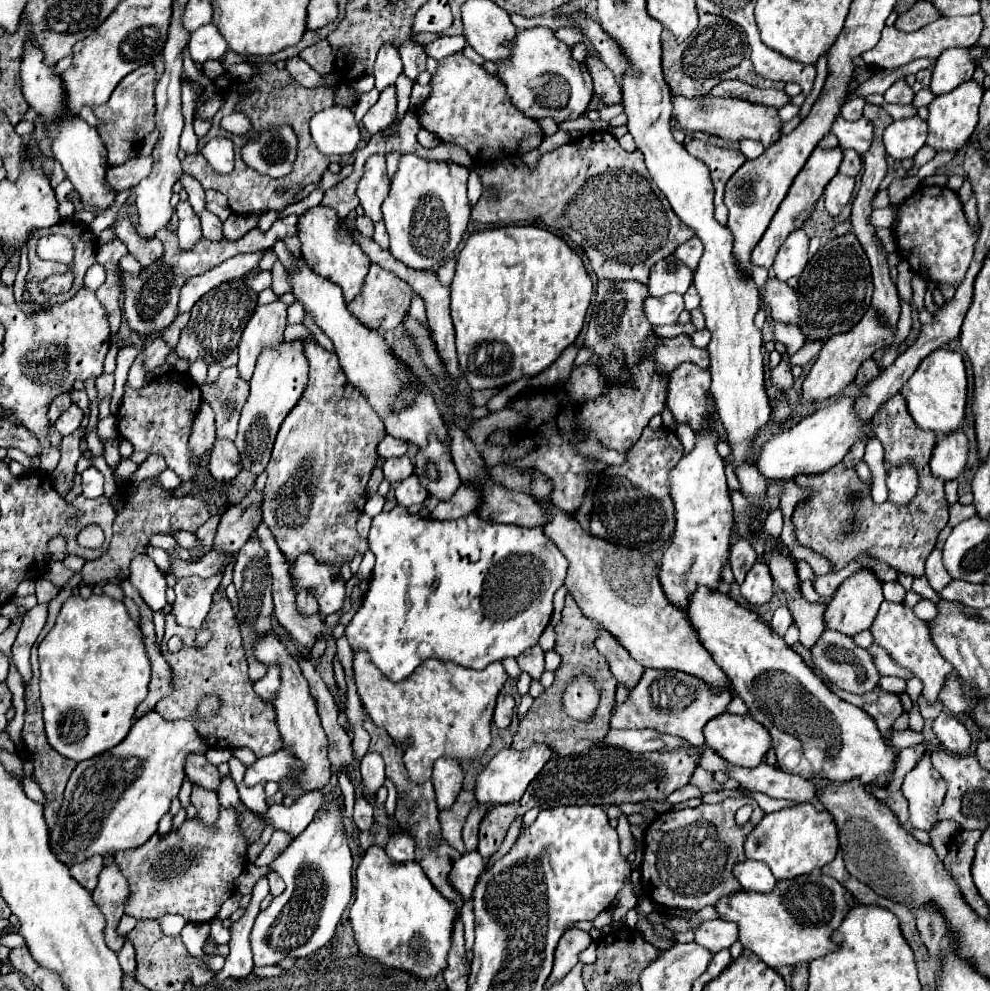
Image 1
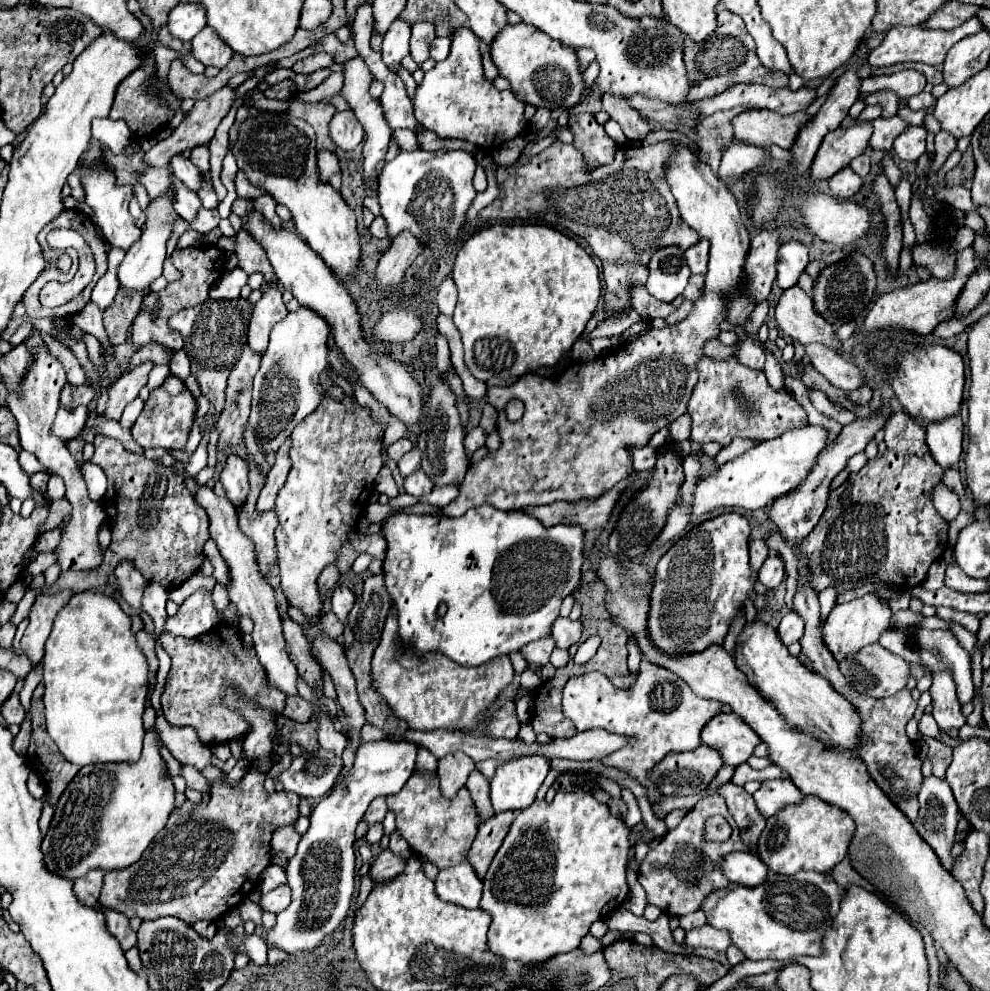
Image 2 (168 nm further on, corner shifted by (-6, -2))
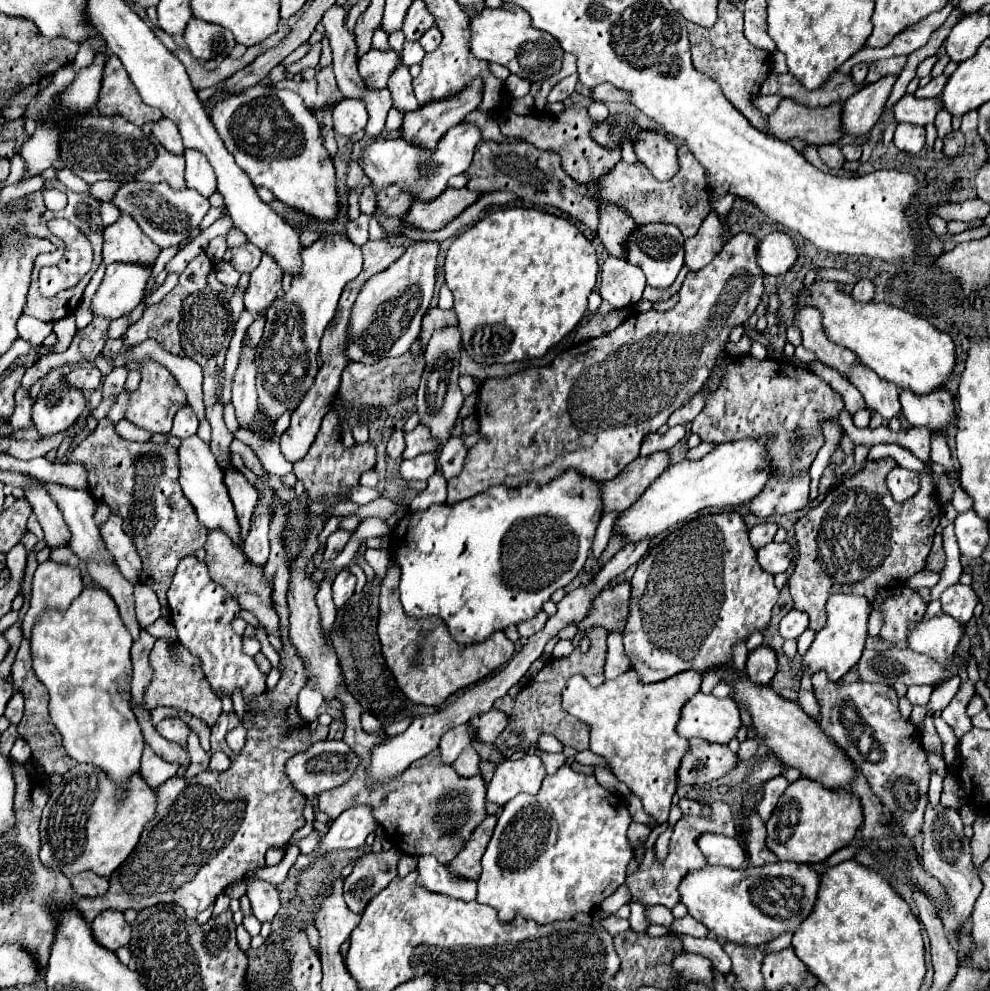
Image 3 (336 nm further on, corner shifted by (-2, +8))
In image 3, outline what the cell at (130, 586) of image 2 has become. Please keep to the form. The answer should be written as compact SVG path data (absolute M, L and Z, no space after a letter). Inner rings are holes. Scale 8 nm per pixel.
M119 515L109 517L109 521L101 527L101 537L103 537L105 545L107 545L107 551L113 555L115 563L119 565L123 577L131 585L137 585L139 575L143 571L143 561L141 561L133 541L131 541L131 537L125 535Z

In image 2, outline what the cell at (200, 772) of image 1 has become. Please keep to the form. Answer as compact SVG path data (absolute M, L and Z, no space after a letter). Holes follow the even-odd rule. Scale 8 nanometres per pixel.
M159 715L156 717L156 729L161 741L167 745L167 749L179 763L193 765L199 771L211 765L209 745L201 743L191 727L175 727L167 723L164 716Z

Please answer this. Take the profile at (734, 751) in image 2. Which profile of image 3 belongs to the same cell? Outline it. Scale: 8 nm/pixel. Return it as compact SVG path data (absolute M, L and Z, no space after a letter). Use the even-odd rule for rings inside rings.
M697 693L683 707L677 733L685 739L699 737L711 743L727 745L739 731L739 707L731 697L717 699L715 695Z

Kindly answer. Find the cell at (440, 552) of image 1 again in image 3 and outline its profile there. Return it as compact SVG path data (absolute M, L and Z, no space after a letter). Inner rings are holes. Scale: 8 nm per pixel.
M573 469L563 473L561 477L553 479L551 483L539 487L535 483L529 483L529 485L523 485L519 489L507 489L507 487L489 487L487 491L475 495L475 497L469 497L465 501L459 501L455 505L431 505L429 509L425 511L417 511L417 513L407 513L397 525L395 529L391 531L391 541L389 541L389 553L391 553L391 559L395 563L399 563L401 567L401 585L399 585L399 591L401 591L401 605L405 609L405 613L413 619L421 619L421 617L427 617L427 615L439 615L451 637L459 643L459 645L477 645L477 643L483 643L487 641L495 631L505 631L507 627L511 625L519 625L521 621L529 621L531 617L535 617L539 611L541 611L541 605L545 601L549 601L549 597L569 585L575 575L583 569L585 561L587 561L587 555L589 555L589 549L591 549L591 543L593 543L593 535L595 535L595 529L597 529L597 523L601 519L601 497L599 497L599 489L597 489L597 483L589 477L583 477L579 473L575 473Z

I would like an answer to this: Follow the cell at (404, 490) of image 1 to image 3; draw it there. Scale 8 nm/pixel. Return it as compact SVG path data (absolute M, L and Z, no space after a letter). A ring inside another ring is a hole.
M423 453L419 457L405 459L405 461L401 461L399 471L405 481L427 479L435 471L435 453Z

